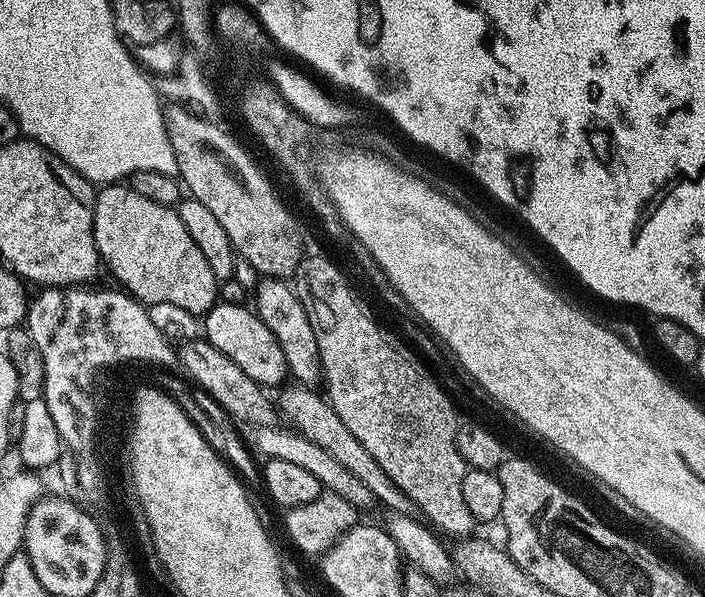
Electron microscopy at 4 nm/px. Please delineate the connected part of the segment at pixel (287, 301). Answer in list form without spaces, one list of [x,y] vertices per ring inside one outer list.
[[[263,279],[260,283],[262,284],[256,288],[256,304],[254,303],[256,315],[270,330],[270,334],[274,334],[278,346],[282,346],[291,379],[296,379],[293,381],[297,385],[315,389],[315,384],[319,385],[322,380],[318,346],[302,302],[296,297],[293,285],[283,279]]]

